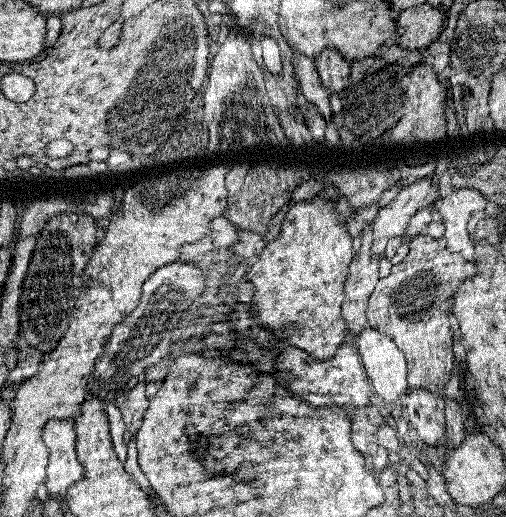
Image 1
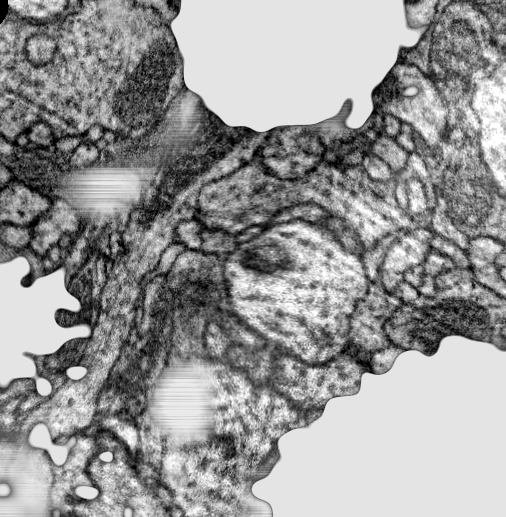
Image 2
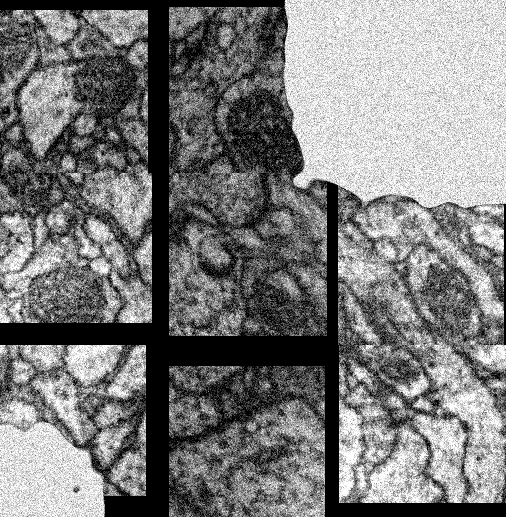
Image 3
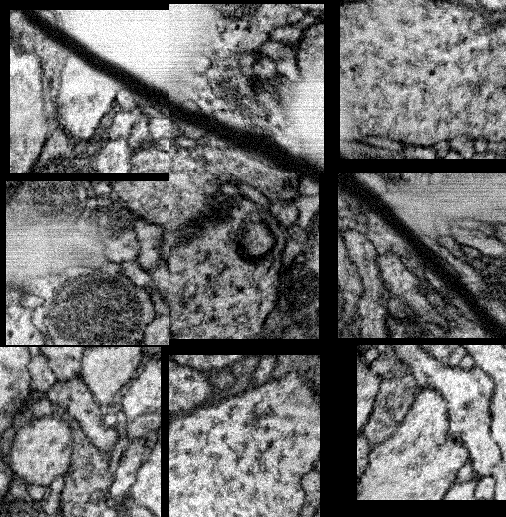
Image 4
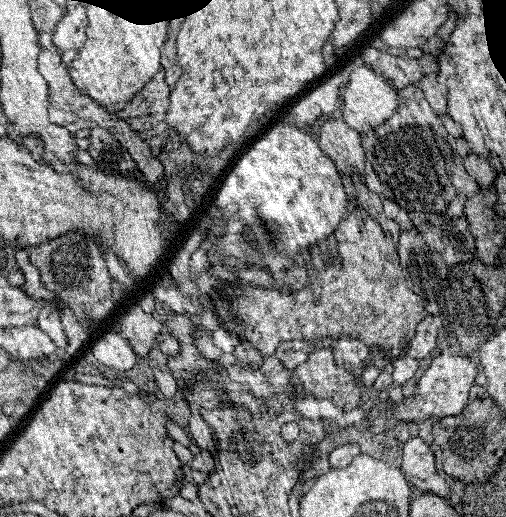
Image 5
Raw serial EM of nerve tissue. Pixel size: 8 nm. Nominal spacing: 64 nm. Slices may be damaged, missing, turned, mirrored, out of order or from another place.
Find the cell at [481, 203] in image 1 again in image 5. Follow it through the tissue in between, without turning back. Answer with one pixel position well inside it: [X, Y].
[489, 232]

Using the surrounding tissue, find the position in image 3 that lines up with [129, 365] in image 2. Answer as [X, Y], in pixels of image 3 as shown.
[381, 350]

